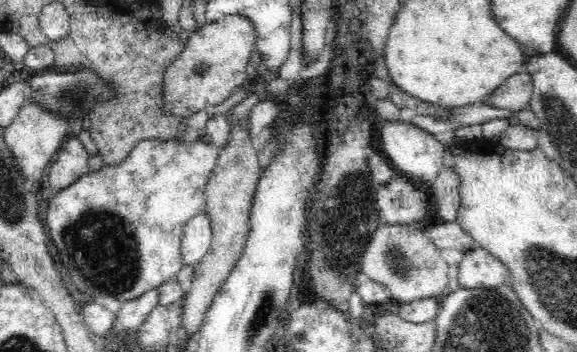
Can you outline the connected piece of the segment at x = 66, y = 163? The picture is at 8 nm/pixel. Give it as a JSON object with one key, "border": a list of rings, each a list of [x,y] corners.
{"border":[[[70,134],[56,152],[56,159],[48,169],[48,185],[55,192],[65,190],[89,172],[89,157],[77,134]]]}

